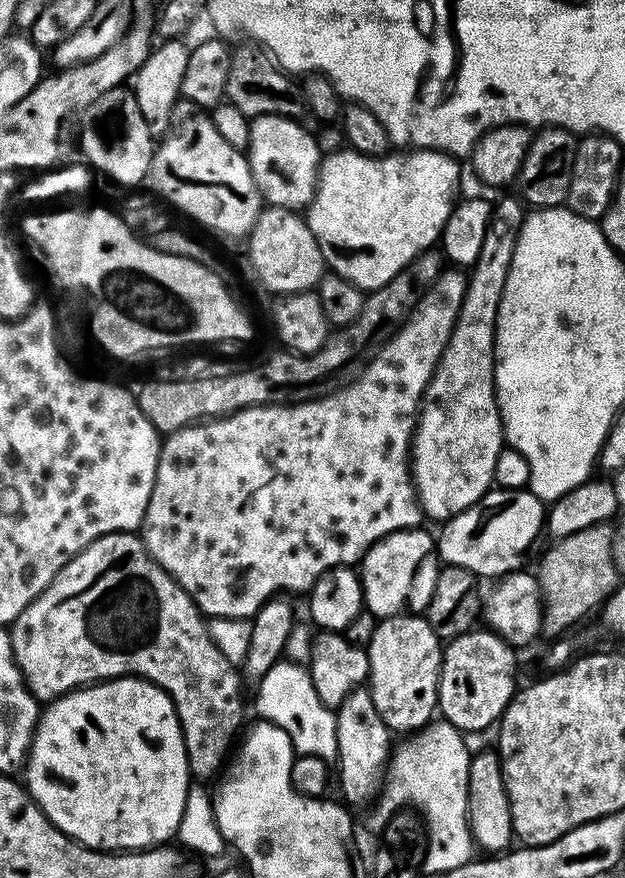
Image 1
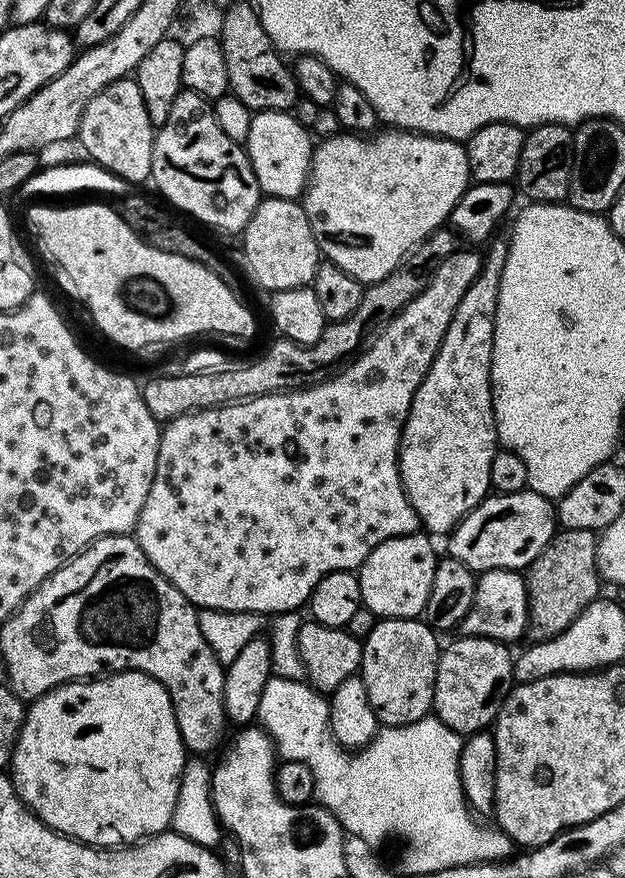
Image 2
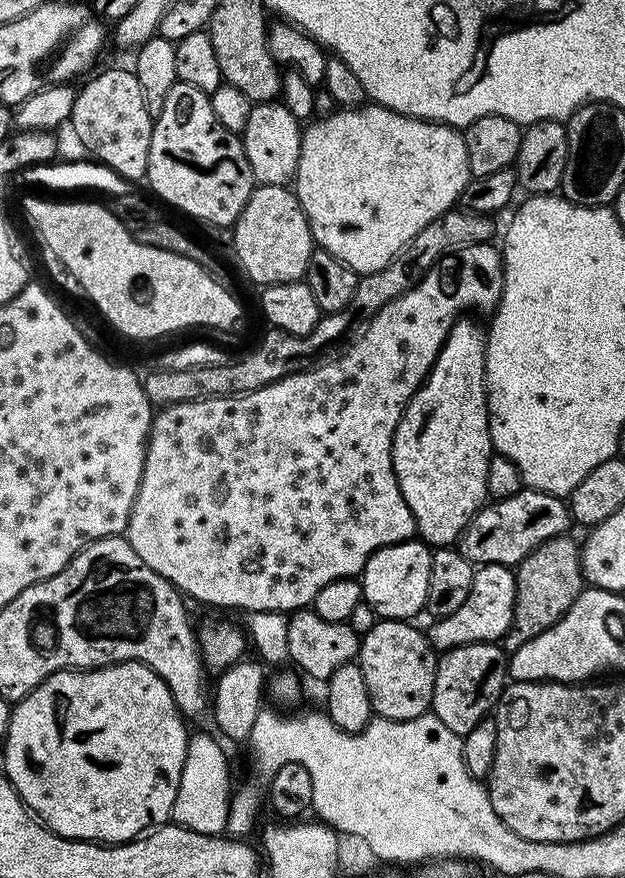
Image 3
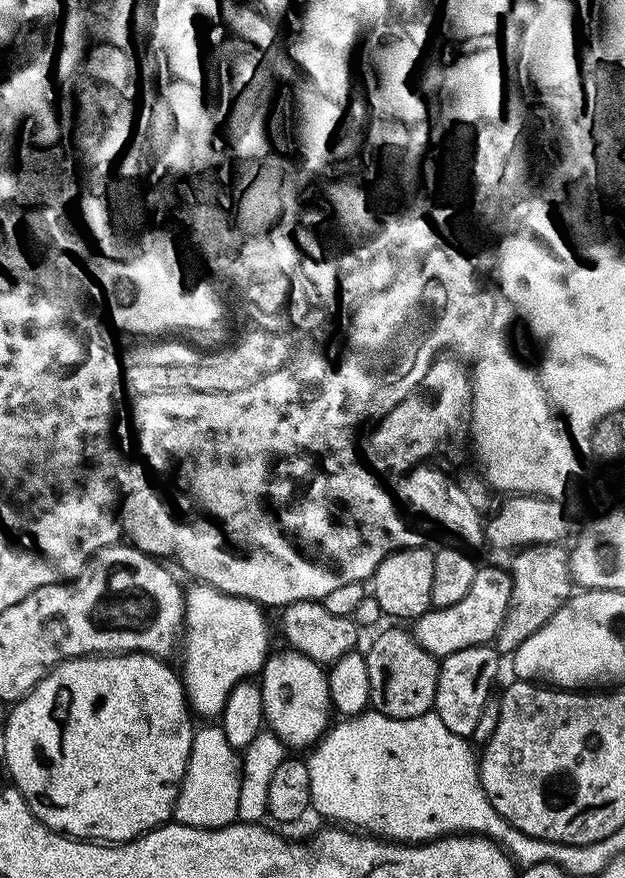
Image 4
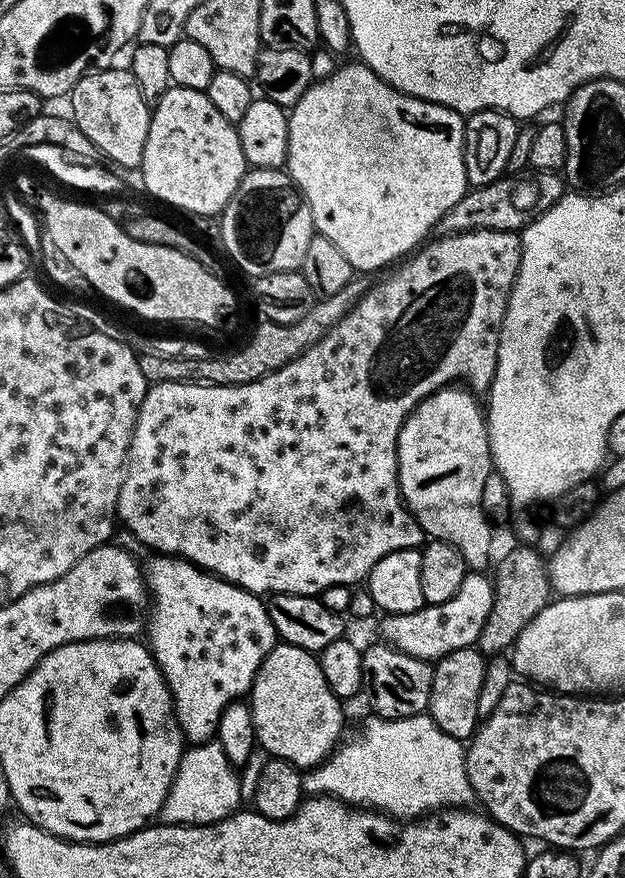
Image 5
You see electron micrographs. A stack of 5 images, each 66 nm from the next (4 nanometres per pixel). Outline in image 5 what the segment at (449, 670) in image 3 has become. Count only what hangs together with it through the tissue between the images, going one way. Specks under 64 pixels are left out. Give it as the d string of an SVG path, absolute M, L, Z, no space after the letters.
M470 647L454 650L435 661L433 667L427 715L443 732L461 742L471 737L482 720L478 714L478 694L482 689L485 663L485 657L475 647Z

